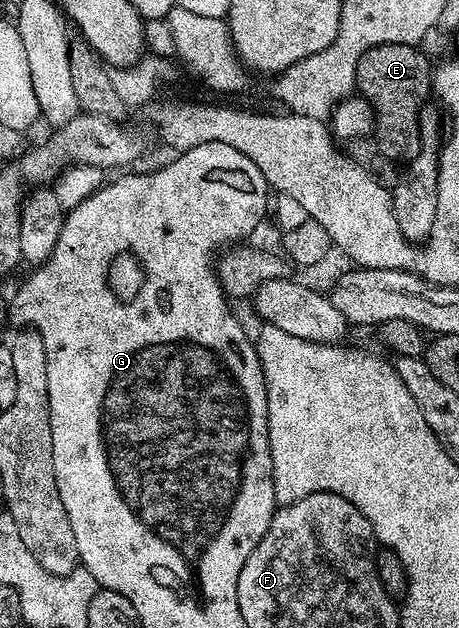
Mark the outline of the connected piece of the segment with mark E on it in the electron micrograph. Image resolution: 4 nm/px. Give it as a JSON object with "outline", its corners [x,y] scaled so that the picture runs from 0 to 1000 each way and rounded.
{"outline":[[[898,70],[819,73],[786,89],[776,105],[778,145],[815,177],[810,217],[824,221],[821,240],[861,258],[889,258],[919,237],[915,182],[928,151],[941,146],[941,100],[919,80]]]}

